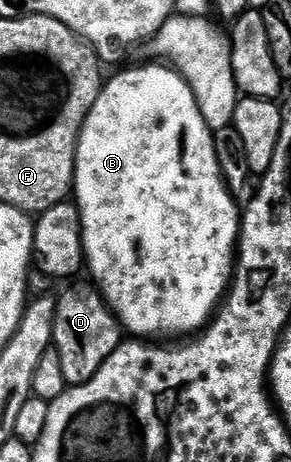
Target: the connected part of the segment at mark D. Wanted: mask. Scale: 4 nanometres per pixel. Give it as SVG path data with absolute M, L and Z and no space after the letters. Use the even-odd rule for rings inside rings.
M78 283L62 296L58 295L55 305L52 347L60 357L62 372L70 385L87 383L124 339L123 328L101 291L97 286L86 283Z

